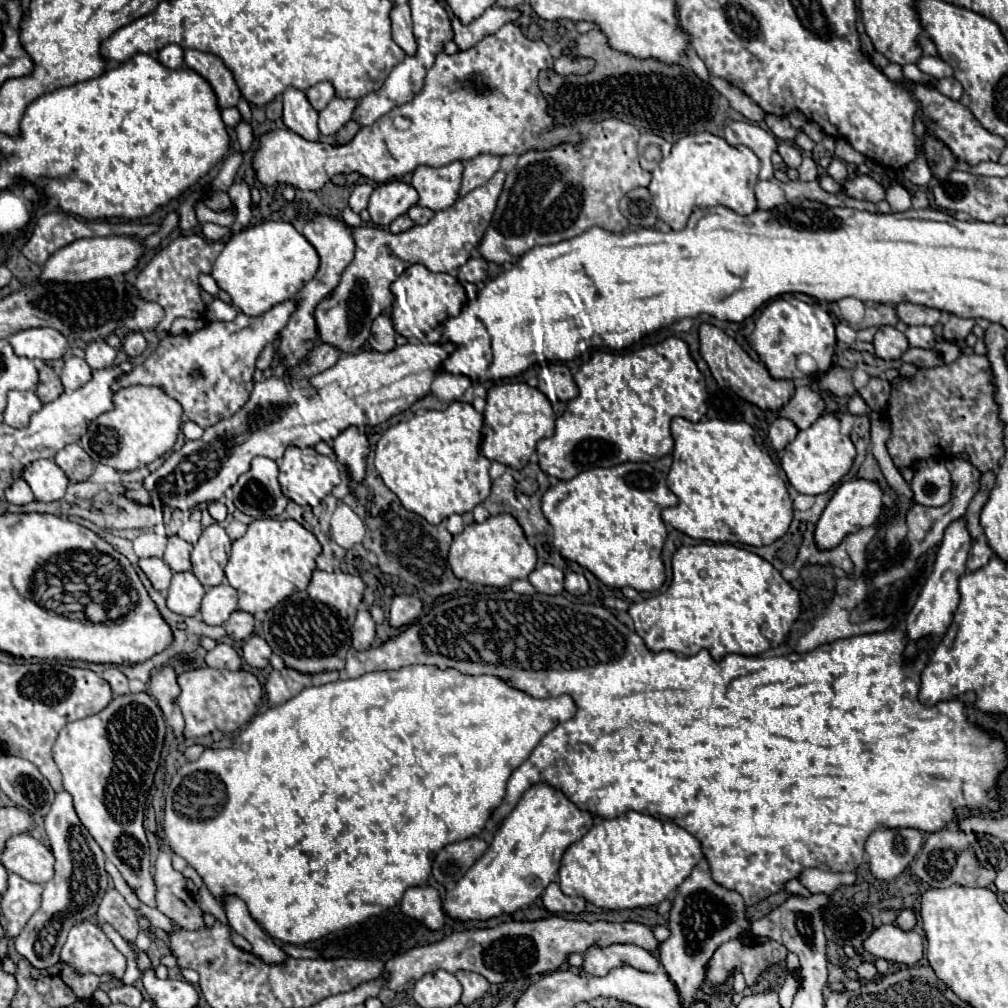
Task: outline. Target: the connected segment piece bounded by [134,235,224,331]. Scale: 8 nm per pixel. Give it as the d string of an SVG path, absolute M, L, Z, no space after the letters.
M200 235L190 237L178 237L168 247L156 251L152 259L146 263L146 267L136 277L136 289L142 299L150 299L164 309L164 321L162 329L170 331L170 325L178 317L188 319L200 319L204 315L204 301L200 297L200 285L198 285L198 273L210 273L212 261L218 257L224 243L210 243Z

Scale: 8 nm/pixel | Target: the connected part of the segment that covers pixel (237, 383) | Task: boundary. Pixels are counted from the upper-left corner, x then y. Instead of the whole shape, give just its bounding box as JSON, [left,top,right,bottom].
[112,301,292,429]

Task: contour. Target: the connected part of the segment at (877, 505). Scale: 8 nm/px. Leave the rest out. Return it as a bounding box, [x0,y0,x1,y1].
[814,479,882,551]

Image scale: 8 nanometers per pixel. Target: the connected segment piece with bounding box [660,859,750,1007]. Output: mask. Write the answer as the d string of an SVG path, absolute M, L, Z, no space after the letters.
M702 859L672 897L668 929L670 937L664 943L660 943L660 963L666 969L670 981L676 985L678 993L682 995L684 1007L688 1007L692 995L706 979L706 969L714 951L732 939L748 937L750 919L746 915L742 895L716 883L712 879L708 861Z

